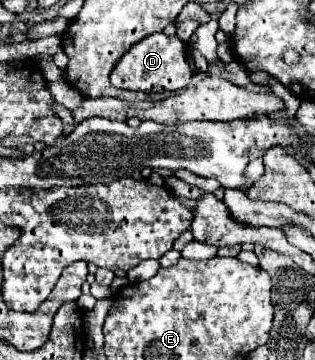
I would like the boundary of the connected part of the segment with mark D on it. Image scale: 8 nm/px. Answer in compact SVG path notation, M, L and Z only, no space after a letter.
M162 31L156 35L144 37L136 47L130 47L122 57L120 63L112 69L110 83L114 87L122 89L134 89L134 91L156 91L156 89L166 89L166 91L178 91L184 89L190 79L192 79L192 67L186 59L186 43L178 35L164 35Z

